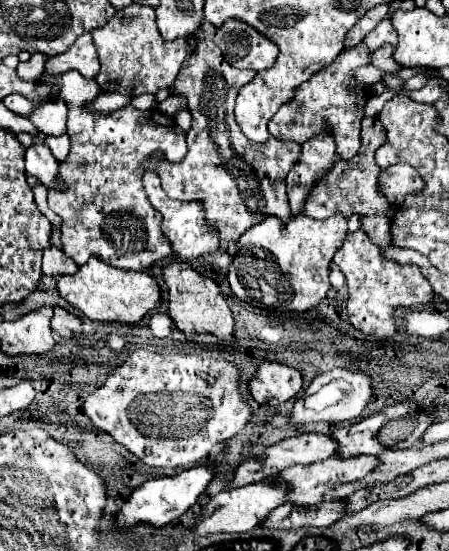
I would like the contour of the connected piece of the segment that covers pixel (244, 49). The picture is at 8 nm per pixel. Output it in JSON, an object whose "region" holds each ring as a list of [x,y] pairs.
{"region":[[[227,20],[215,34],[215,44],[221,48],[223,58],[235,68],[267,70],[277,60],[277,46],[245,22]]]}

